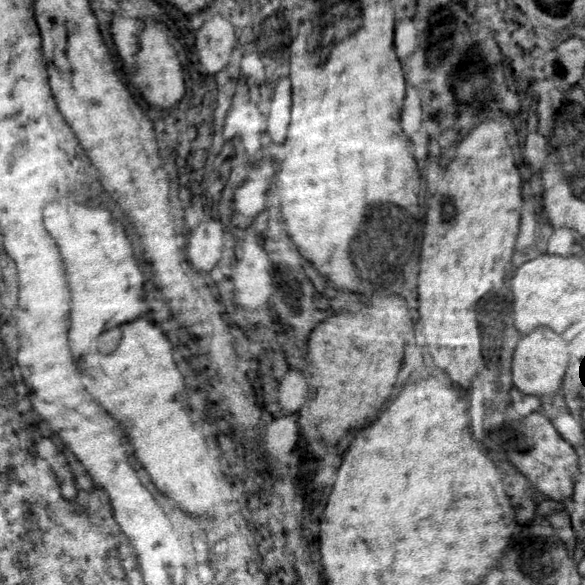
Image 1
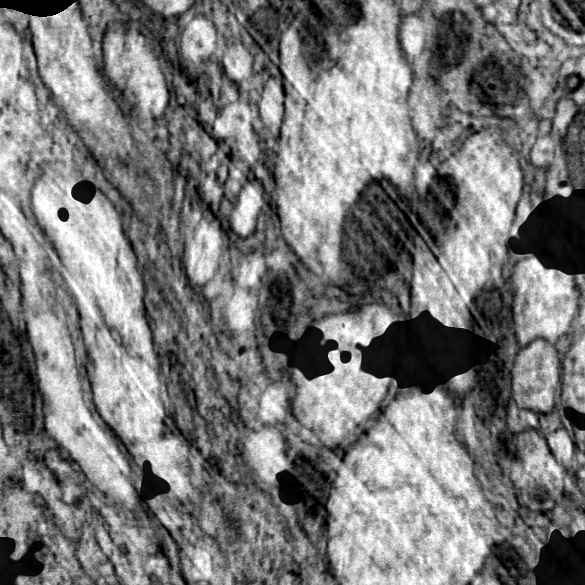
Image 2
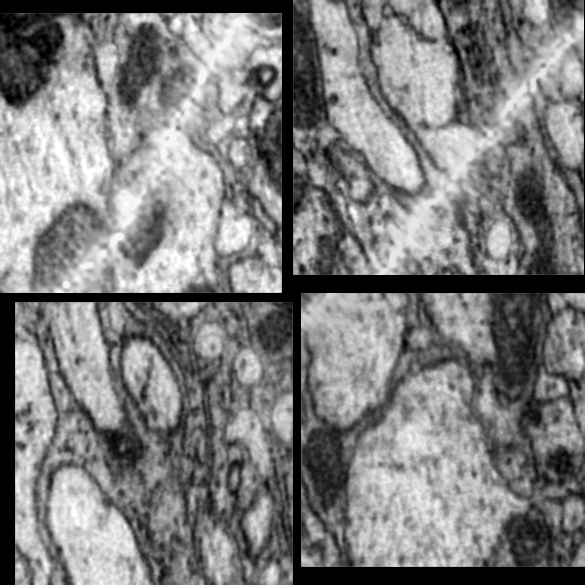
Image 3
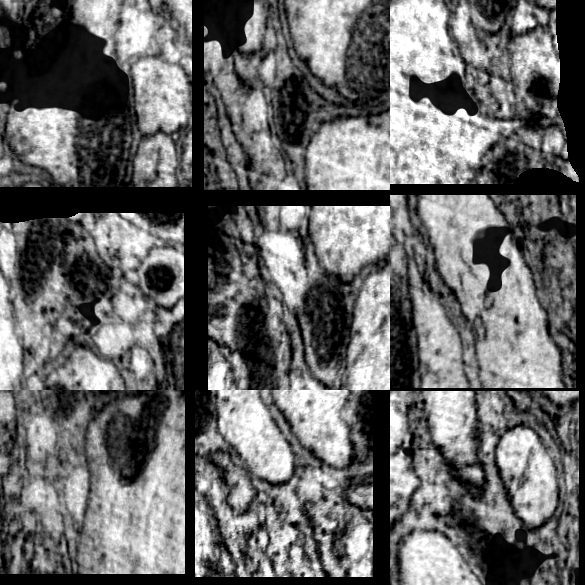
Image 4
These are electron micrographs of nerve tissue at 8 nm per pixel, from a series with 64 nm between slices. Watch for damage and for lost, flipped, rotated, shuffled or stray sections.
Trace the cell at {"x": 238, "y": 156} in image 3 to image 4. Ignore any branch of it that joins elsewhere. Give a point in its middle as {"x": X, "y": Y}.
{"x": 141, "y": 362}

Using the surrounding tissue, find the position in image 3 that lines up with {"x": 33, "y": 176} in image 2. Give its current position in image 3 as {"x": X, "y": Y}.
{"x": 53, "y": 492}

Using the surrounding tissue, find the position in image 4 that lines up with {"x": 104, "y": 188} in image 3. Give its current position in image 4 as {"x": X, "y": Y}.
{"x": 18, "y": 375}

